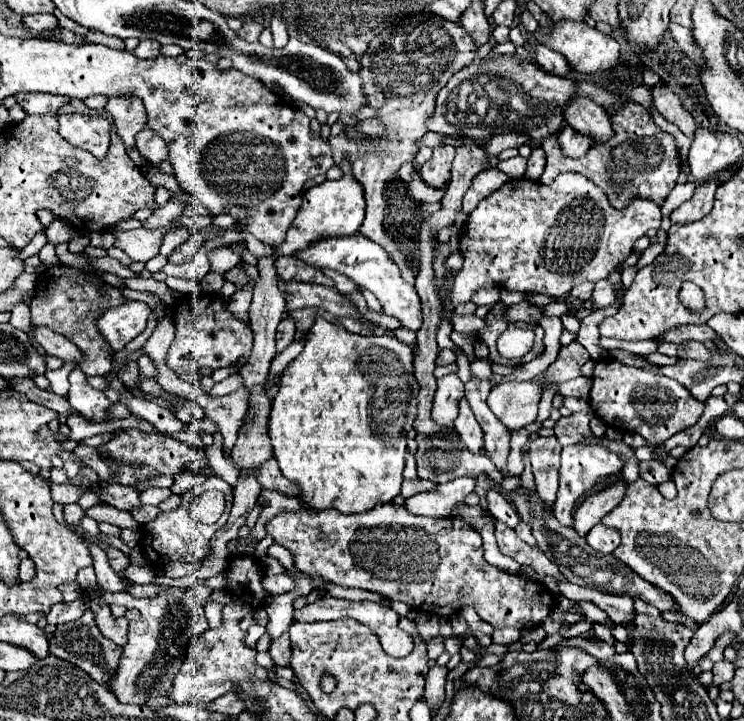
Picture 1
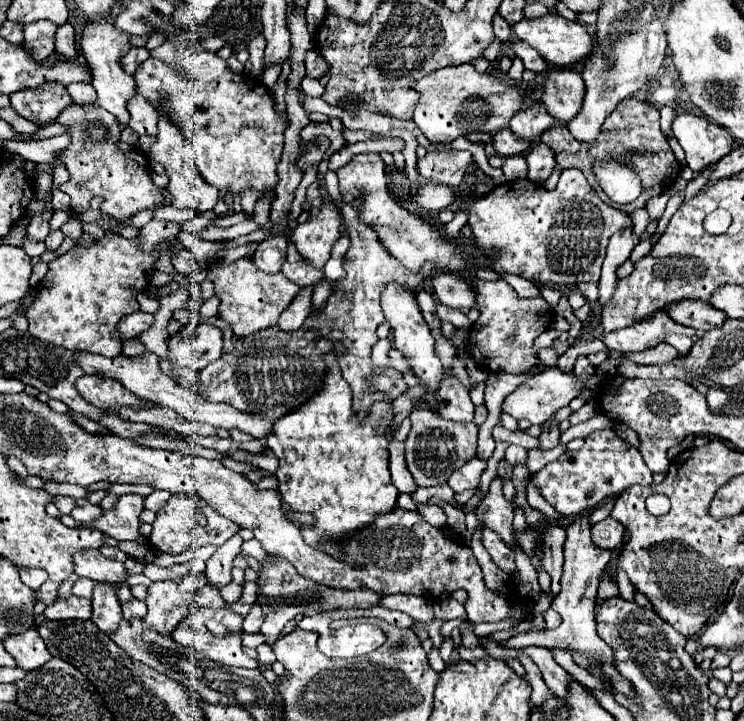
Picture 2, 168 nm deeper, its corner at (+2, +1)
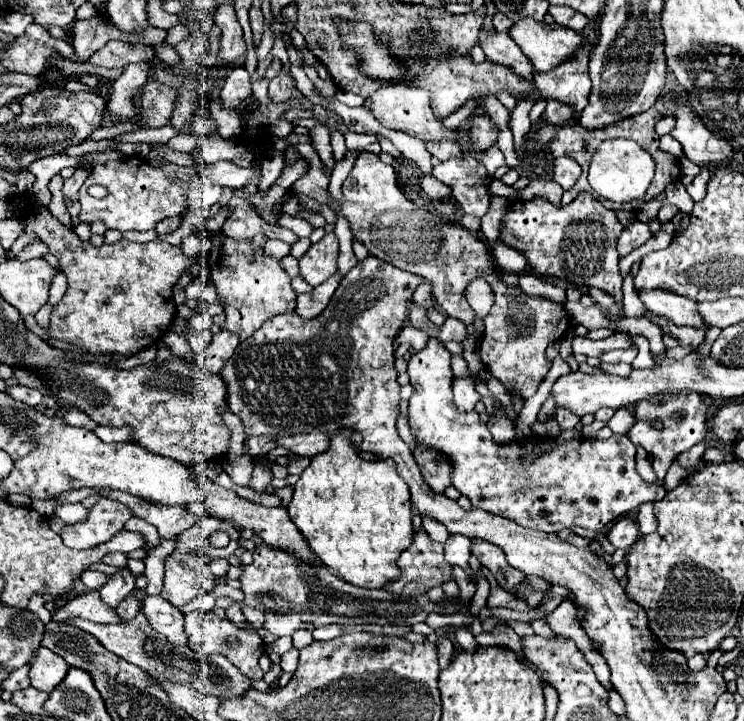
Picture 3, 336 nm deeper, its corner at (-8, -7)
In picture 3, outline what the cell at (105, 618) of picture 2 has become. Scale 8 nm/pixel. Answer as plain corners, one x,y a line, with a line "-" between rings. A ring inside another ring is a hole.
120,568
116,574
112,574
108,578
108,582
100,588
100,596
106,604
110,604
112,608
116,608
120,604
120,600
126,598
126,594
130,594
134,590
134,580
136,576
128,570
128,568

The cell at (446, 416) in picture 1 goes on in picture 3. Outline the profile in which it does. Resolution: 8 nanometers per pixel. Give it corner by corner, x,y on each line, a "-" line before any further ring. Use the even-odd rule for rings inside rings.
424,280
424,282
414,290
412,300
414,300
420,308
424,308
424,310
432,308
432,306
434,306
434,300
432,300
432,284
430,284
428,280

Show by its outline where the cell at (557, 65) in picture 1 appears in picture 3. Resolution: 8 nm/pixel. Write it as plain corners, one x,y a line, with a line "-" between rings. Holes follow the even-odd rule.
482,28
478,36
478,44
484,50
488,60
494,60
498,64
510,64
510,68
514,68
516,72
522,72
522,76
526,76
528,80
534,78
534,68
530,60
522,56
522,50
516,48
514,40
510,40
508,34
488,32

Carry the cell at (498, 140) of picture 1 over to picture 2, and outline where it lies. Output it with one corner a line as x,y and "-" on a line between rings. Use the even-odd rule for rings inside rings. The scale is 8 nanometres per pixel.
544,104
536,108
528,108
510,120
510,130
520,140
536,140
554,124
552,116
548,116

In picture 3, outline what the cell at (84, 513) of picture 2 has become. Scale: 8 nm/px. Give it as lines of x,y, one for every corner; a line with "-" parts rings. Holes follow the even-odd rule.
62,504
56,508
56,516
66,524
76,524
78,520
86,520
88,508
82,504

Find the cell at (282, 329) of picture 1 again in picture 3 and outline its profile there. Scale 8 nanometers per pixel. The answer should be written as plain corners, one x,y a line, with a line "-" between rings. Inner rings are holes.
336,272
334,276
330,276
330,280
326,280
324,284
320,284
318,288
312,288
312,292
306,292
306,294
298,294
296,296
296,312
310,320
314,316
318,316
330,302
332,294
336,292
338,284
342,280
342,274

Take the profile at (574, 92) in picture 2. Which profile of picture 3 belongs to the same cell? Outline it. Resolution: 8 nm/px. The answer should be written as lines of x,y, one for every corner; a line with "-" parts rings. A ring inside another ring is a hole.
584,40
570,60
558,64
548,72
534,74
534,86
540,90
542,98
554,98
570,104
576,112
586,106
590,84
588,84
588,60
592,44

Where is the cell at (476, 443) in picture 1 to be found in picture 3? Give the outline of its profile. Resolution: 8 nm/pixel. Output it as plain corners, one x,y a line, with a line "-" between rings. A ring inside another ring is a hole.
454,376
452,392
454,392
456,408
462,408
462,410
474,410
474,404
480,400
480,394
474,388
472,376

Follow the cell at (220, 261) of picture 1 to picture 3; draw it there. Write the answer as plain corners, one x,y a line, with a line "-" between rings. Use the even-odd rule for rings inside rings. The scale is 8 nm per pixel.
268,240
268,242
264,244
264,252
266,252
268,256
274,256
274,258
282,260
282,258
286,258
286,256
290,254
290,244
286,244
286,242
282,242
282,240

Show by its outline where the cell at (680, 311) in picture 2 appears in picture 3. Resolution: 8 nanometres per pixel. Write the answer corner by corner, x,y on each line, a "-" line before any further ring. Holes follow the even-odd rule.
656,288
656,290
642,290
640,300
648,310
668,320
674,320
674,324
690,324
690,326
702,324
702,320
698,320
696,302
692,302
690,298

